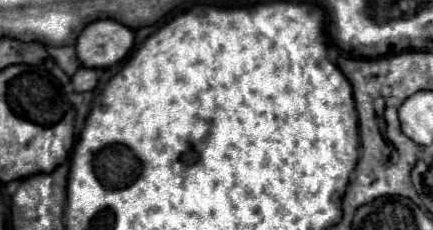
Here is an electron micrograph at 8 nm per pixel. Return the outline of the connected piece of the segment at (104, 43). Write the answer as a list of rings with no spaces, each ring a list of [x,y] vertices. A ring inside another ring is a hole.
[[[103,19],[89,23],[75,43],[75,53],[85,67],[111,67],[119,63],[133,45],[133,31],[117,21]],[[113,41],[113,49],[111,49]]]

